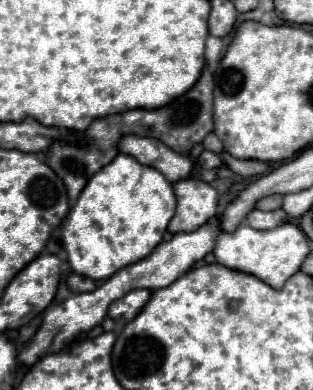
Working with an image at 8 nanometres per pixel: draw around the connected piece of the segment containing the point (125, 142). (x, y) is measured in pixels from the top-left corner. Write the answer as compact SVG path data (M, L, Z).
M125 134L117 142L119 152L135 156L141 164L157 168L169 182L177 182L193 174L193 160L177 154L157 138L143 138L135 134Z

